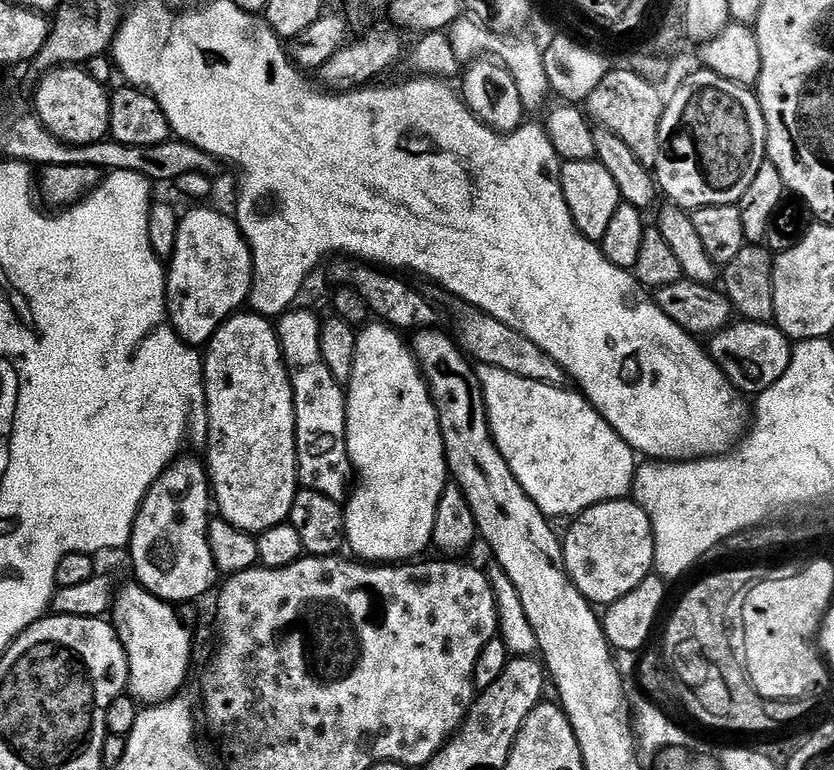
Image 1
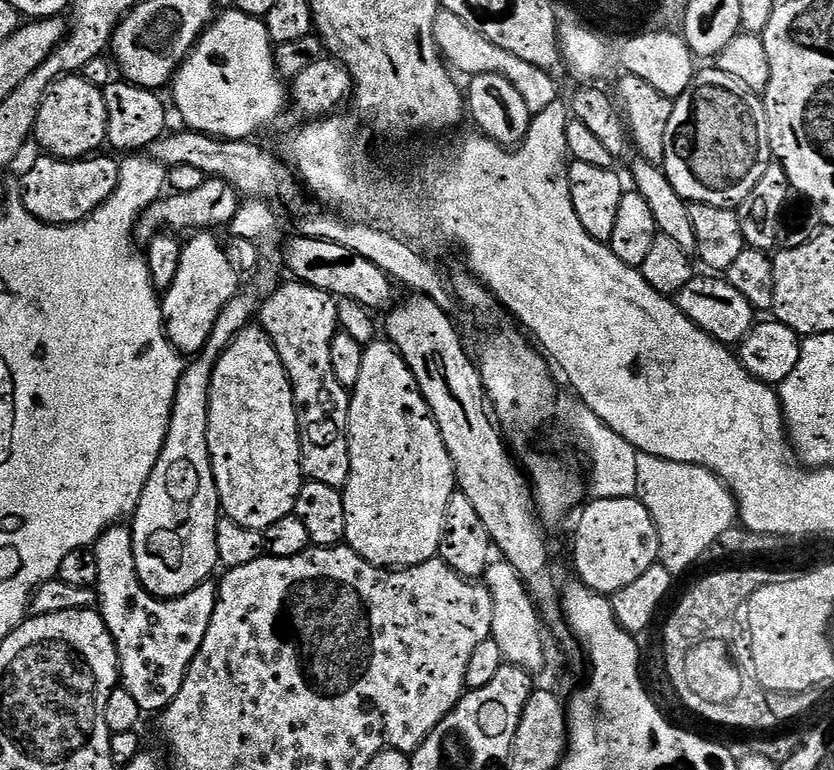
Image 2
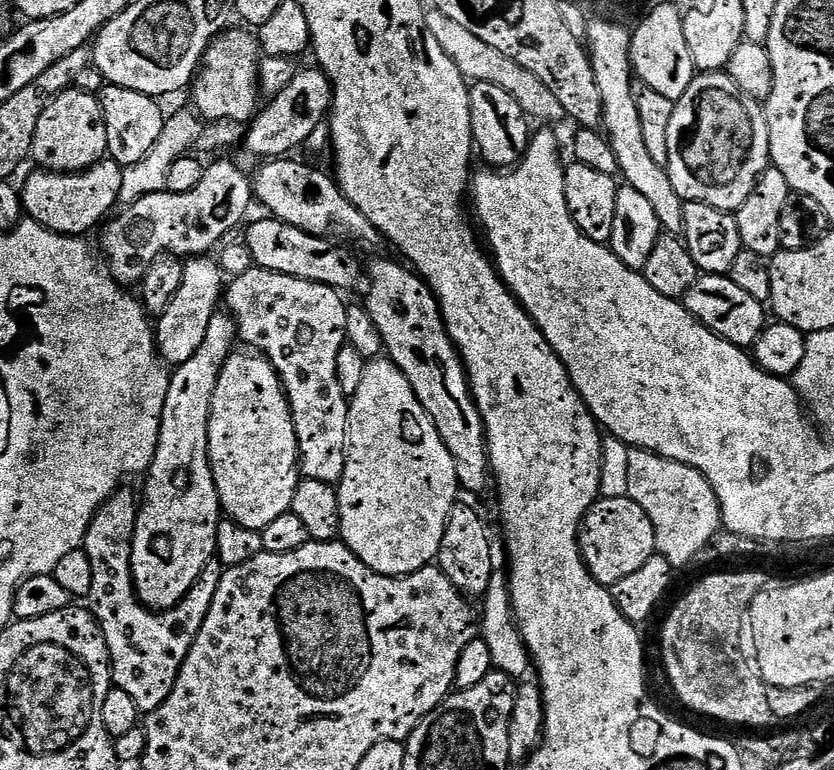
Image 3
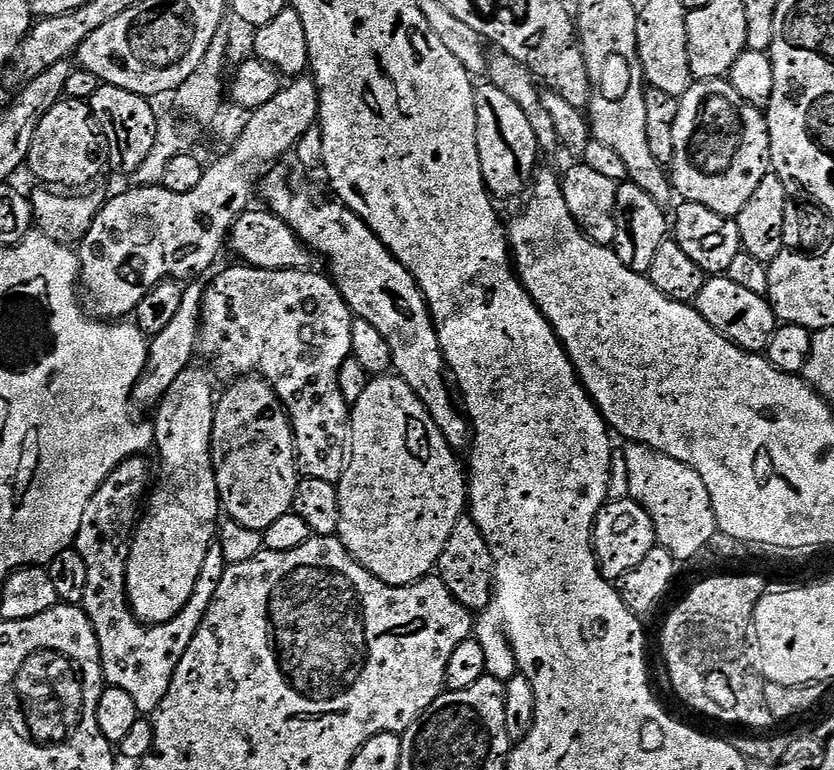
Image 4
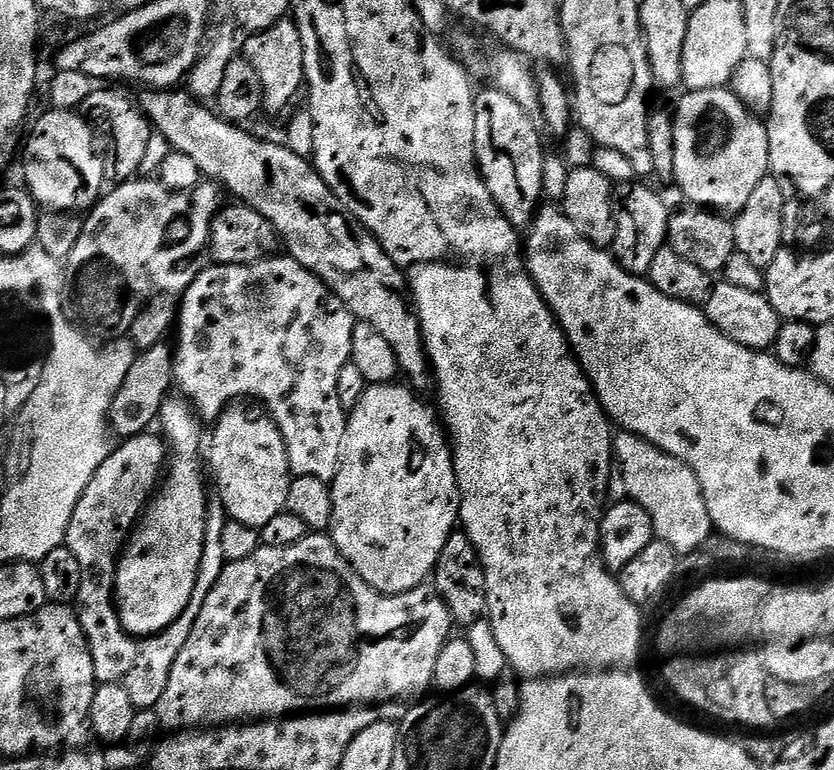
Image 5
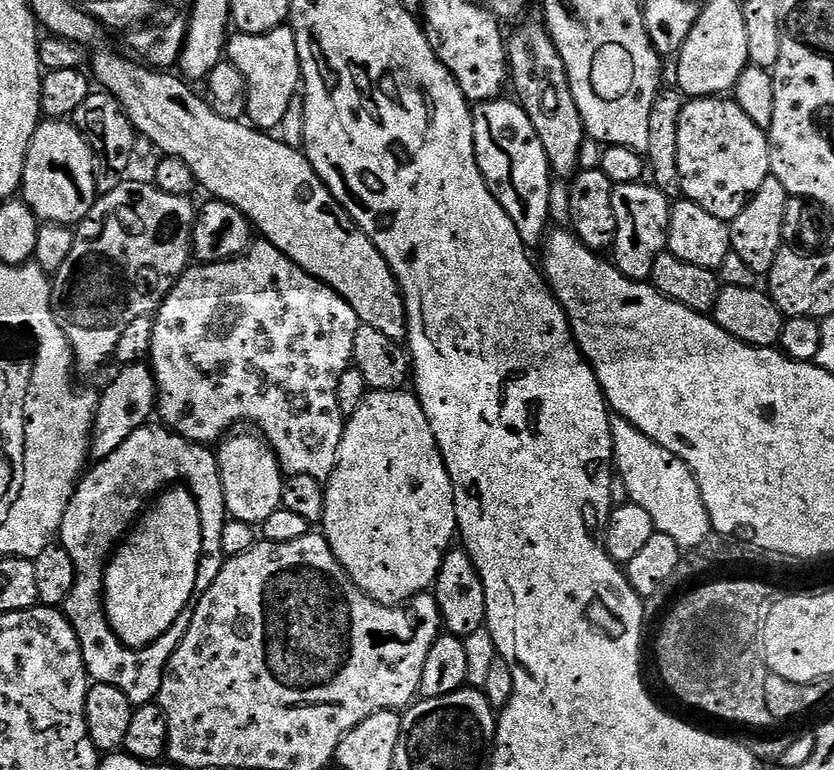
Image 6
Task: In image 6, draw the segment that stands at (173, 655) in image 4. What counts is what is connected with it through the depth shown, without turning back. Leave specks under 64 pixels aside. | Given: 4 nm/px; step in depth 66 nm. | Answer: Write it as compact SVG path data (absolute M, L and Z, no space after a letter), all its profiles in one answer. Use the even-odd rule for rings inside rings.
M163 426L152 427L134 430L114 454L83 473L62 514L58 533L60 547L70 554L70 562L74 562L74 586L70 586L70 594L66 594L62 611L76 631L89 681L122 690L133 706L151 704L159 697L166 666L182 638L186 638L186 630L190 630L192 608L184 608L182 614L174 618L170 630L163 632L152 644L129 648L120 643L115 635L109 634L104 614L104 569L114 549L137 523L153 497L169 486L183 485L196 500L202 526L200 565L192 591L193 601L197 601L214 586L214 578L218 578L222 570L226 559L222 550L222 526L230 519L226 494L222 494L222 474L218 470L216 452L209 445L184 440Z

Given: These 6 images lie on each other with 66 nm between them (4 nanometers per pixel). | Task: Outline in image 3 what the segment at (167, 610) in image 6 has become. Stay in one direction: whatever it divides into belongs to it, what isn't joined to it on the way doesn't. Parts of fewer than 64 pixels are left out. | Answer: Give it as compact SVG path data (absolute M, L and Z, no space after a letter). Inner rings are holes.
M217 311L210 318L210 326L206 326L206 338L202 346L198 346L190 362L179 365L171 373L168 381L158 446L146 473L148 481L144 484L144 496L142 492L142 499L138 504L136 529L132 539L132 584L145 608L173 608L191 590L204 567L215 557L216 531L222 519L222 509L208 461L208 419L218 373L233 351L232 343L237 343L237 340L236 321L227 311Z

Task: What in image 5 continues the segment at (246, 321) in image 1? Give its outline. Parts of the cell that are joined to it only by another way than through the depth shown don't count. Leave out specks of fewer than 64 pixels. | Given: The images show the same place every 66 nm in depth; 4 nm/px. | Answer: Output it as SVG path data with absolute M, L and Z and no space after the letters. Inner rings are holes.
M252 402L228 405L222 415L211 425L212 441L206 444L206 468L210 480L216 483L215 495L224 503L224 511L231 519L251 528L261 528L286 509L286 494L292 485L293 471L288 466L288 455L282 434L272 417L263 407Z

